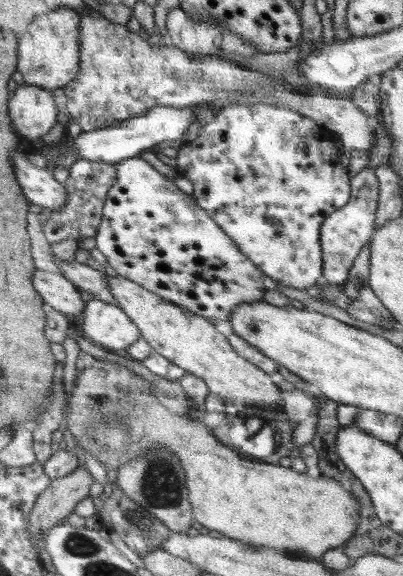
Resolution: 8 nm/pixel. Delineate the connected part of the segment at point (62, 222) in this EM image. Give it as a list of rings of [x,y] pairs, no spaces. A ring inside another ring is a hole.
[[[82,159],[76,161],[69,169],[65,183],[67,202],[62,209],[54,209],[50,218],[43,224],[44,235],[48,245],[74,239],[82,241],[98,233],[102,221],[103,207],[110,187],[116,181],[115,164],[102,161]]]

